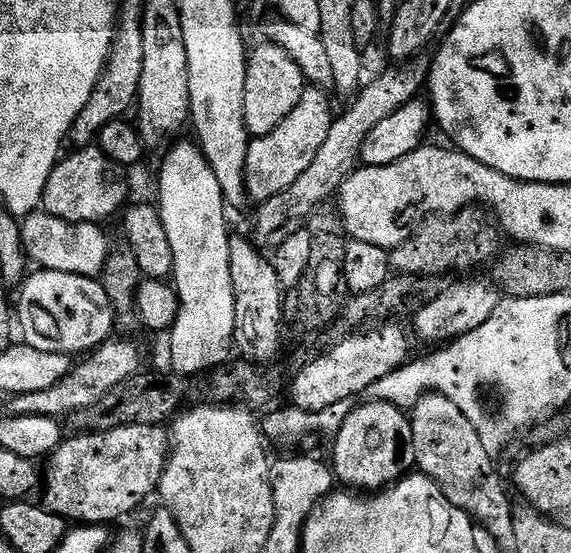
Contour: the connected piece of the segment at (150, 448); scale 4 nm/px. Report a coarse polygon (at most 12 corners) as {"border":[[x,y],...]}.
{"border":[[163,426],[86,431],[44,469],[45,508],[106,525],[155,496]]}

